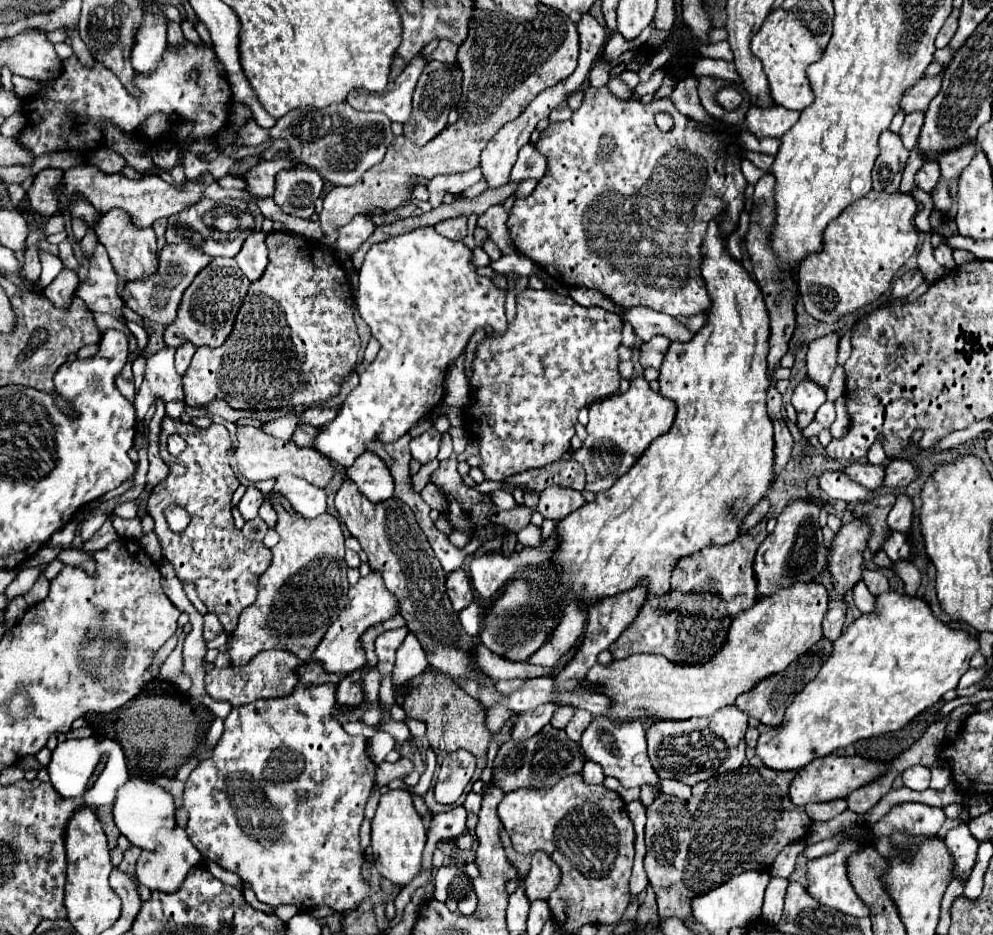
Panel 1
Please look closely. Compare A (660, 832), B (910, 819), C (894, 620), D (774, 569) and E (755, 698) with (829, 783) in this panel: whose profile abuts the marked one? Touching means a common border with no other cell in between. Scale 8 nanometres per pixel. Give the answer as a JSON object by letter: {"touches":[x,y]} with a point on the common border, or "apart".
{"A":{"touches":[789,795]},"B":"apart","C":{"touches":[816,758]},"D":"apart","E":"apart"}

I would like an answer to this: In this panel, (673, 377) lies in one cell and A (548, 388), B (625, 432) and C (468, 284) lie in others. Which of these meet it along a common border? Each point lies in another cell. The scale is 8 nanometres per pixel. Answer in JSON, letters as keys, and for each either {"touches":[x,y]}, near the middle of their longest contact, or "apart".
{"A":"apart","B":{"touches":[649,445]},"C":"apart"}

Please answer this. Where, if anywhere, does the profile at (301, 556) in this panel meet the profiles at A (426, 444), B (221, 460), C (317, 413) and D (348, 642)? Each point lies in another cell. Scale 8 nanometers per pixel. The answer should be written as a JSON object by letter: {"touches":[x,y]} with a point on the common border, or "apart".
{"A":"apart","B":{"touches":[256,592]},"C":"apart","D":{"touches":[332,622]}}

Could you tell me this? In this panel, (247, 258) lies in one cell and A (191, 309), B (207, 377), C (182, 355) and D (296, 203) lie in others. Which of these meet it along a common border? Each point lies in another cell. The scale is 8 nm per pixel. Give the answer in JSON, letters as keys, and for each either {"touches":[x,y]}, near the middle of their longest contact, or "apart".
{"A":{"touches":[241,270]},"B":{"touches":[268,259]},"C":"apart","D":"apart"}

